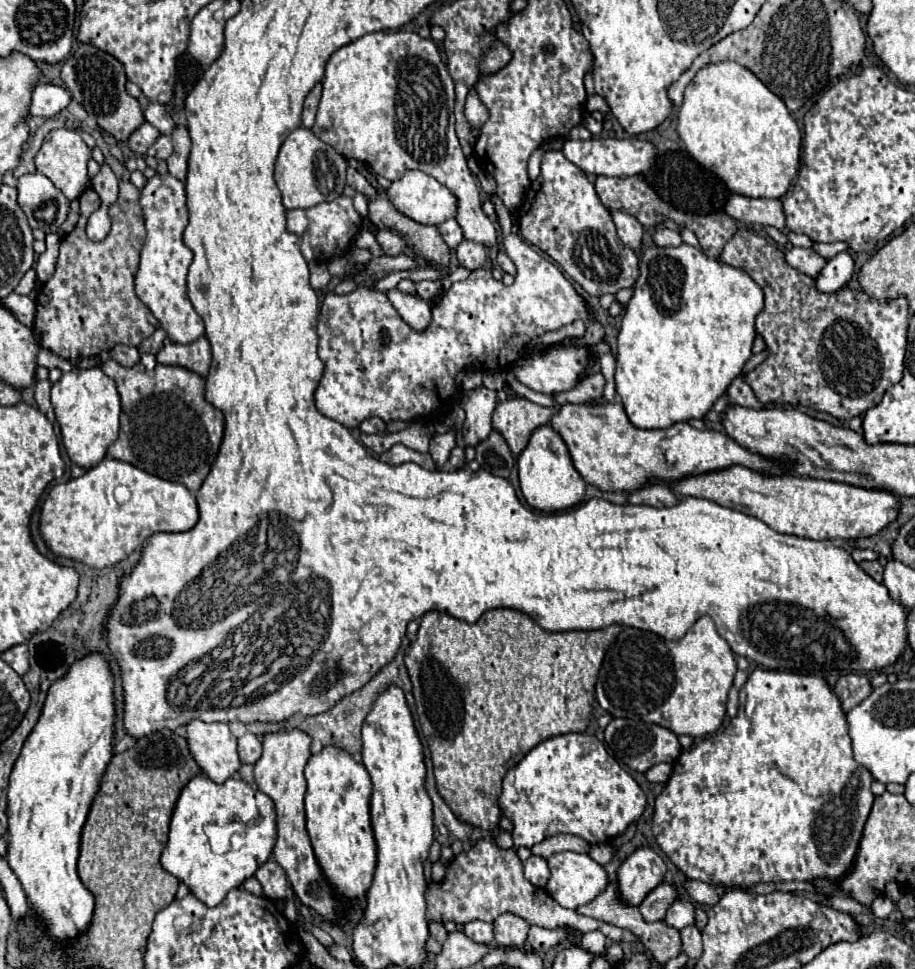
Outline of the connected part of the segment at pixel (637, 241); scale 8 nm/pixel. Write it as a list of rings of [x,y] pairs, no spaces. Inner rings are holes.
[[[622,210],[612,212],[612,218],[614,218],[614,224],[618,228],[618,236],[624,242],[624,246],[632,248],[634,252],[640,252],[642,250],[642,238],[644,238],[642,224],[634,216],[630,216]]]

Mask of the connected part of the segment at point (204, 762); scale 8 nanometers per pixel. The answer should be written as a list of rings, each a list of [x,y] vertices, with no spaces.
[[[192,720],[184,728],[188,750],[202,768],[204,776],[222,784],[238,772],[240,758],[236,752],[236,736],[228,730],[228,724]]]

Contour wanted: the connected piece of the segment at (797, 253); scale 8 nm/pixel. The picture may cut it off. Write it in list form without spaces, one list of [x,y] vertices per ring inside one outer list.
[[[792,248],[786,252],[786,260],[792,268],[804,272],[806,276],[818,276],[822,268],[828,264],[826,258],[816,254],[812,248]]]

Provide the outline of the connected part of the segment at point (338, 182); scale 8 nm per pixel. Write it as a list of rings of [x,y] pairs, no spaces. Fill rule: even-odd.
[[[296,128],[282,142],[276,160],[276,184],[282,192],[284,206],[290,208],[312,208],[320,202],[330,202],[342,196],[346,186],[346,158],[340,156],[332,146],[316,138],[308,128]]]

